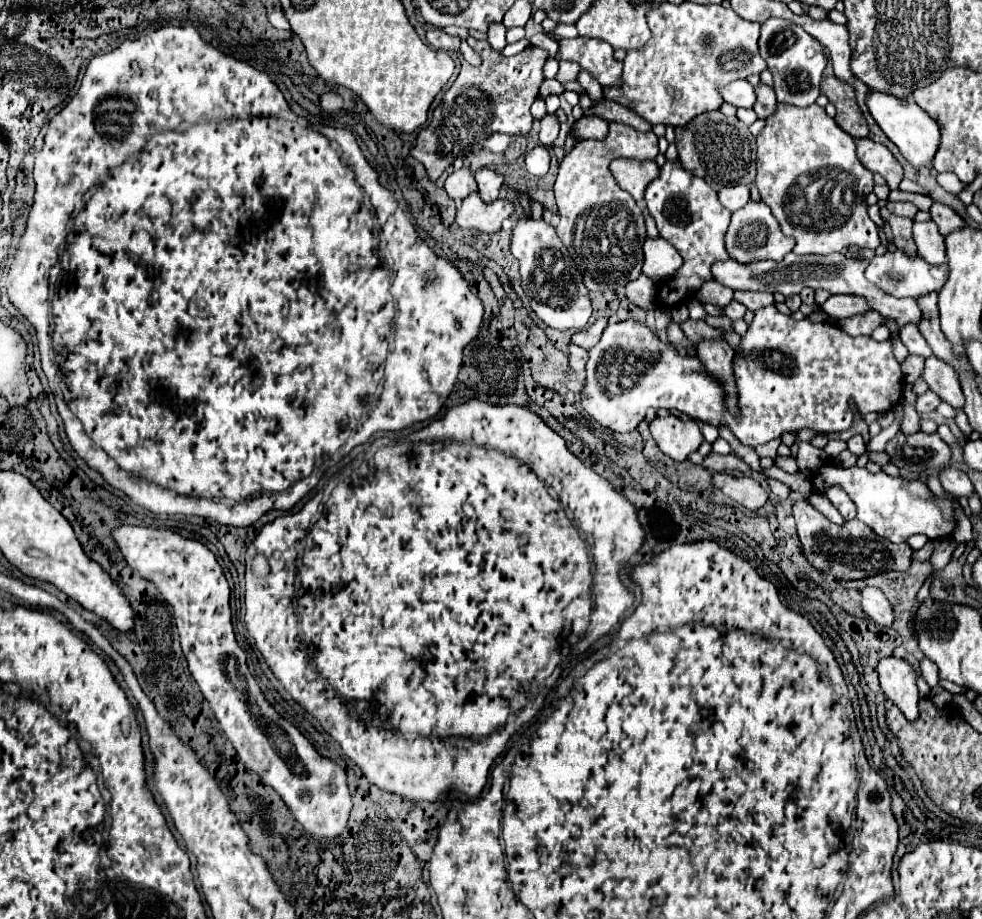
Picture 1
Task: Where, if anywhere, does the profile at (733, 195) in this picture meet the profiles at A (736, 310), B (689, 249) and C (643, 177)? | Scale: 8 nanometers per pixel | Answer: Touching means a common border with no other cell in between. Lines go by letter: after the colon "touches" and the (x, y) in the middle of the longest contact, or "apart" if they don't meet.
A: apart
B: touches (721, 203)
C: apart

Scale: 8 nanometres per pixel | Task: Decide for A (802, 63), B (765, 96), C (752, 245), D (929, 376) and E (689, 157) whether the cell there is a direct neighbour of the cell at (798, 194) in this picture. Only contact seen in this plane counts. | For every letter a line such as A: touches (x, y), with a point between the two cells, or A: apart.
A: touches (796, 105)
B: touches (774, 112)
C: touches (779, 223)
D: apart
E: touches (756, 158)

